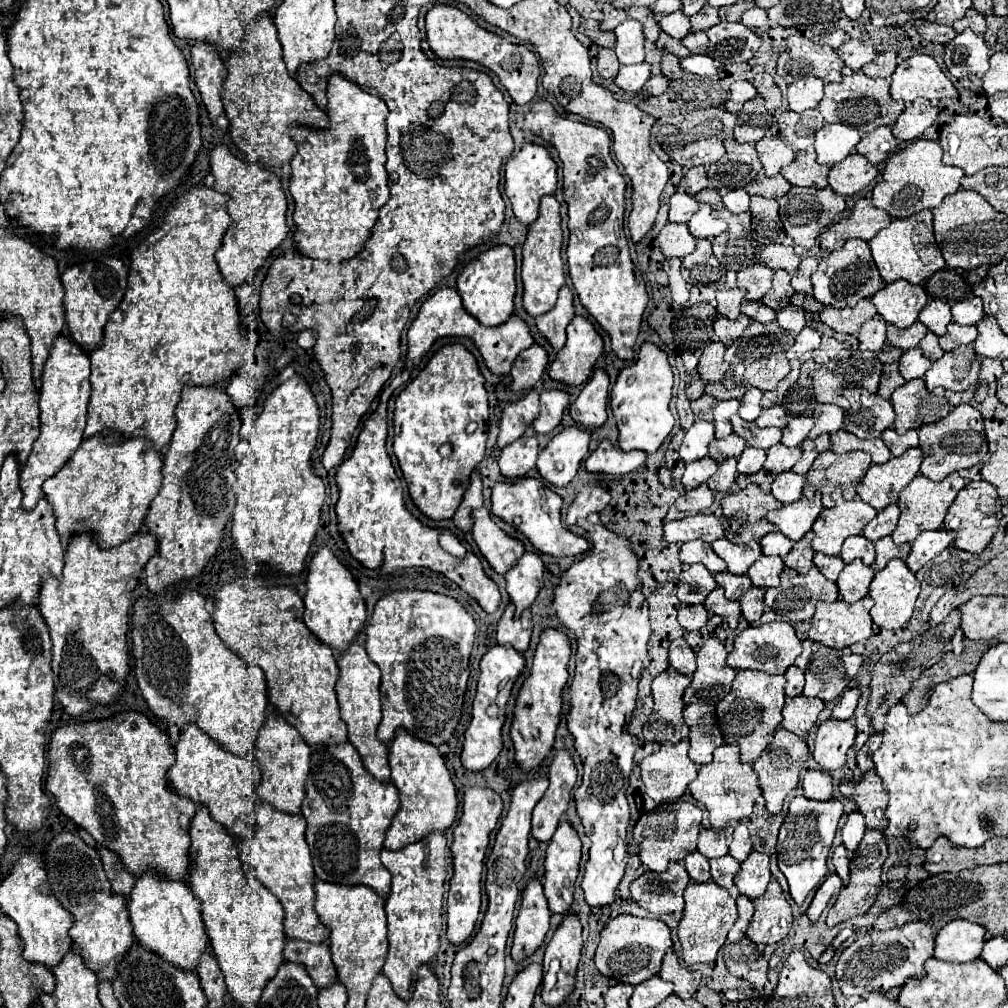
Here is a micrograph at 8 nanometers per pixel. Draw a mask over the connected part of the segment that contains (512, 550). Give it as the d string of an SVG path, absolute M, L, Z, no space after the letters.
M486 507L476 509L476 513L472 513L472 517L474 517L472 537L478 545L478 549L488 559L488 563L500 575L504 575L522 557L524 543L520 539L510 537L504 529L500 529Z

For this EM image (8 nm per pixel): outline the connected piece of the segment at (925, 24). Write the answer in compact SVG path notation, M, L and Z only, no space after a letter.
M916 19L914 27L926 41L932 41L932 43L946 45L948 41L952 41L952 37L956 37L956 31L952 29L952 25L940 25L940 23L930 23L926 19Z

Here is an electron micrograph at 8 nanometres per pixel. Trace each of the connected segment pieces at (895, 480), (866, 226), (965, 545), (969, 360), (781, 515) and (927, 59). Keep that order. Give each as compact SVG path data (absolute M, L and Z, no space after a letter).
M908 449L900 457L892 457L888 463L872 465L858 483L856 491L874 509L884 509L898 501L898 493L918 475L922 463L922 451Z
M862 197L846 215L822 231L820 247L826 251L836 251L852 237L870 241L880 229L888 227L890 221L892 219L886 211L876 209L868 197Z
M970 481L956 497L956 501L952 503L952 507L948 509L948 515L944 519L944 527L948 531L956 531L956 539L954 545L962 551L968 553L982 553L986 549L986 545L992 541L992 537L998 531L998 523L1002 519L1002 511L1000 511L1000 499L996 493L996 487L992 487L992 483L988 481Z
M960 345L934 361L924 375L924 381L926 389L944 387L950 391L966 391L978 385L978 377L980 361L976 359L976 351L972 345Z
M816 491L816 495L812 499L802 497L790 505L784 505L778 511L768 513L766 519L770 523L774 523L778 527L778 531L782 531L786 537L790 537L792 541L798 541L812 529L816 517L824 509L820 497L822 497L820 491Z
M912 55L902 61L892 73L890 95L902 101L914 101L916 97L924 99L944 99L954 97L956 87L946 77L944 69L930 55Z

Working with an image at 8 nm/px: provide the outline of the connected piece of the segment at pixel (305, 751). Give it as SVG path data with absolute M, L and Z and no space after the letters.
M270 713L260 729L260 737L256 743L256 759L262 765L262 781L256 789L260 801L270 803L278 811L300 813L300 805L304 799L306 775L310 771L310 745L300 737L298 729L292 727L280 713Z

